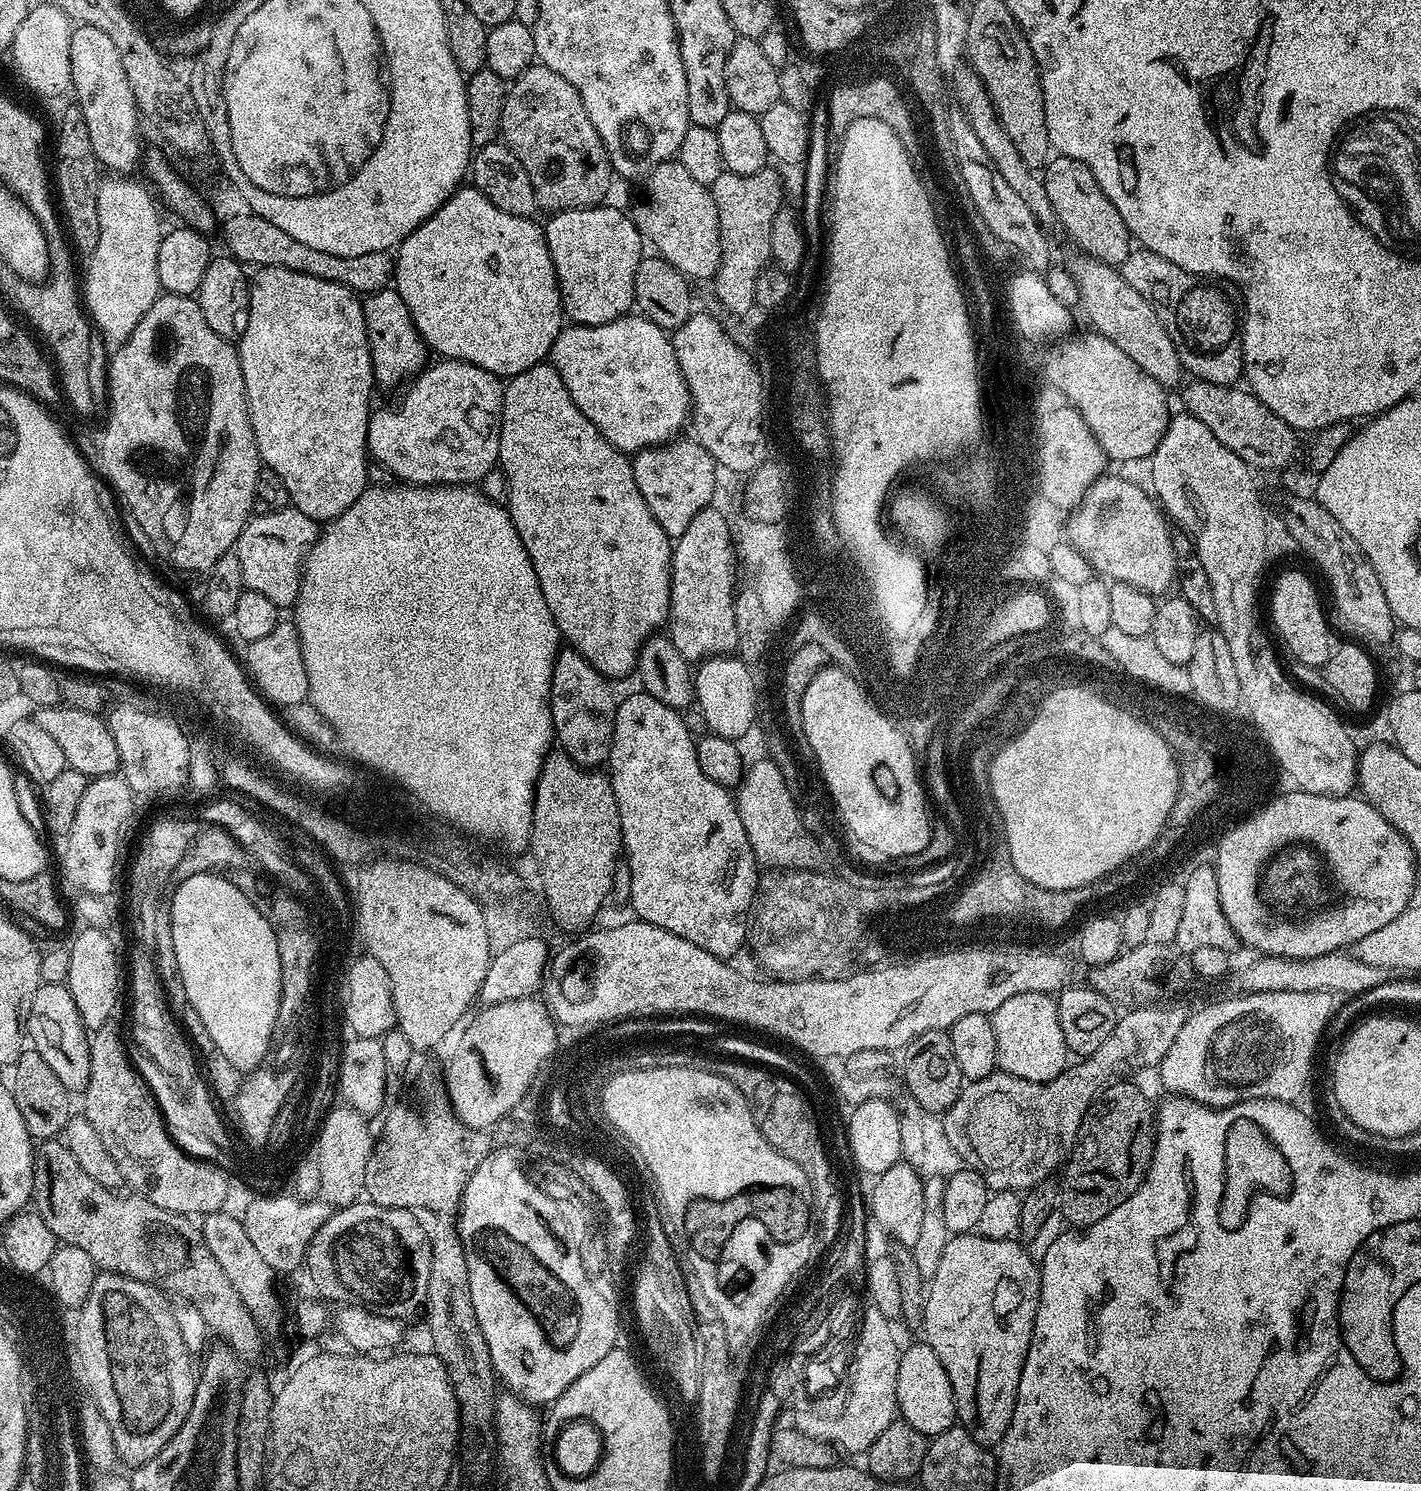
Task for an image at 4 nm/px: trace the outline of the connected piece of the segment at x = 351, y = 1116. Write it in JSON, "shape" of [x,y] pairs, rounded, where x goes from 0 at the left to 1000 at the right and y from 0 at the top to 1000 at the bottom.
{"shape":[[[244,742],[239,742],[234,742],[228,749],[221,768],[222,767],[222,789],[225,791],[224,801],[236,810],[242,810],[245,808],[251,807],[256,799],[258,779],[261,775],[263,759],[262,762],[256,752],[258,751],[257,746],[250,746]]]}

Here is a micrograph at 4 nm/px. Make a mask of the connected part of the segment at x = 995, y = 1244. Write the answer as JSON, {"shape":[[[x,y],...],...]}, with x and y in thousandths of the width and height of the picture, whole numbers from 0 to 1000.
{"shape":[[[689,828],[671,828],[663,838],[660,852],[652,862],[650,898],[660,908],[673,941],[673,952],[692,971],[700,972],[707,966],[714,948],[716,927],[732,875],[732,851],[720,834],[700,832]]]}

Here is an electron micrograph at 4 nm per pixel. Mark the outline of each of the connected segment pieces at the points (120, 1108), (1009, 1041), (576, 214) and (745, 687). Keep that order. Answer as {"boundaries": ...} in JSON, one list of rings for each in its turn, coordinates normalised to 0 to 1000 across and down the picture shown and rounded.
{"boundaries":[[[[84,683],[75,685],[69,691],[64,693],[62,704],[63,704],[63,726],[59,729],[58,737],[59,743],[58,748],[66,755],[66,758],[72,763],[75,771],[77,771],[77,777],[83,779],[83,785],[86,785],[89,796],[94,800],[105,805],[108,809],[115,812],[124,814],[130,817],[143,817],[148,813],[155,812],[153,808],[158,804],[158,791],[155,788],[151,780],[139,778],[132,775],[123,767],[119,759],[119,755],[110,740],[109,735],[103,726],[96,719],[91,708],[91,704],[84,696]]],[[[717,665],[714,669],[708,669],[705,675],[697,679],[700,688],[700,699],[701,700],[701,715],[703,718],[723,726],[738,726],[745,723],[753,714],[753,706],[750,702],[750,696],[747,696],[747,685],[745,685],[745,677],[742,670],[737,665]]],[[[425,139],[389,142],[381,150],[394,192],[394,205],[397,207],[398,213],[403,217],[424,219],[426,216],[432,216],[436,212],[443,211],[446,207],[446,184],[449,184],[450,175],[455,171],[455,162],[441,142]]],[[[495,444],[488,451],[488,472],[493,474],[493,480],[499,492],[516,498],[521,498],[524,493],[530,490],[533,483],[532,468],[533,456],[524,444],[507,445],[510,444]]]]}

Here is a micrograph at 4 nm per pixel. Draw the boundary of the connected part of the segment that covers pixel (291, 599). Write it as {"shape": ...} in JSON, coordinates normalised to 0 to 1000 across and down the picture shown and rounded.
{"shape":[[[205,339],[198,343],[186,343],[186,346],[178,345],[166,362],[165,370],[167,380],[170,380],[172,394],[175,397],[185,398],[198,409],[205,408],[211,398],[211,388],[214,382],[214,374],[222,364],[223,349]]]}

